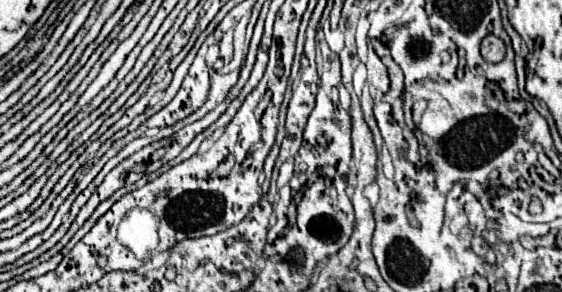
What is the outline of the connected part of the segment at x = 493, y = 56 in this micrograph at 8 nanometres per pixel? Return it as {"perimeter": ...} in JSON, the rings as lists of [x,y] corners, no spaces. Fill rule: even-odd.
{"perimeter":[[[489,34],[483,38],[481,42],[481,56],[487,60],[487,62],[501,62],[505,58],[505,44],[501,38]]]}

